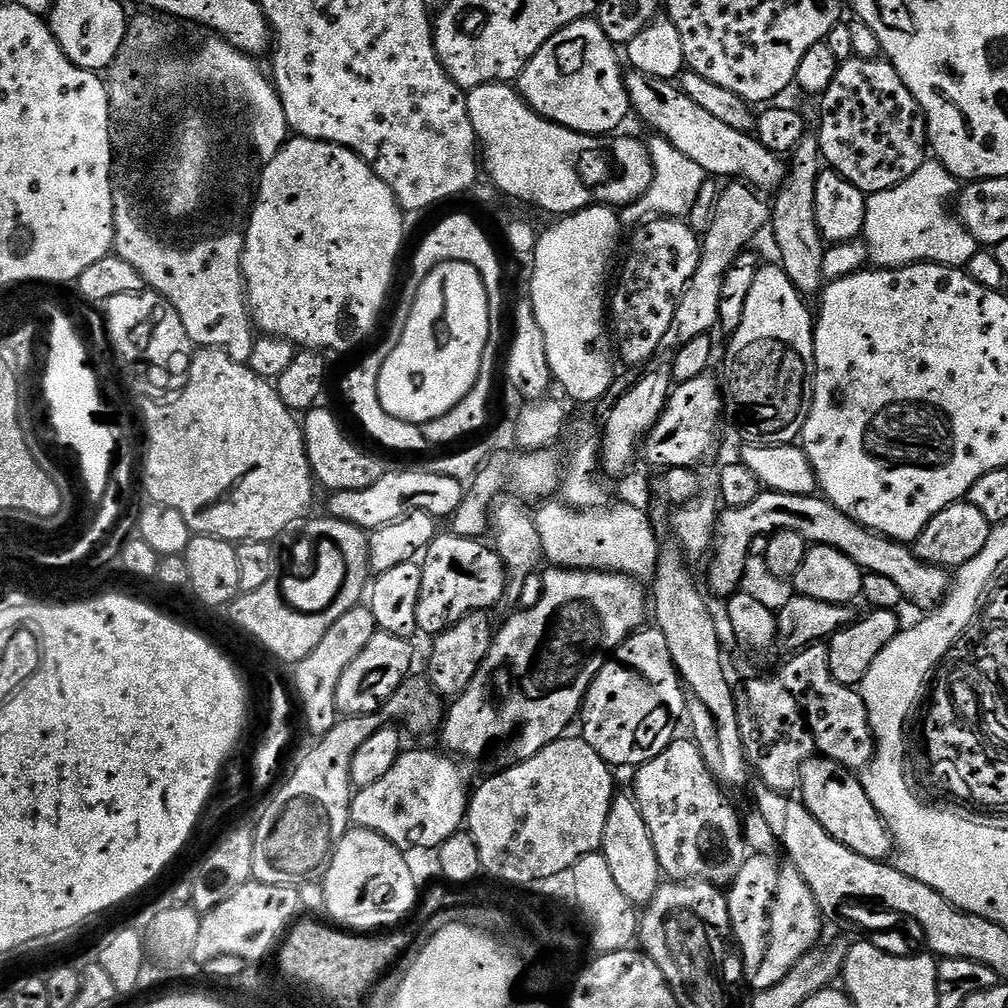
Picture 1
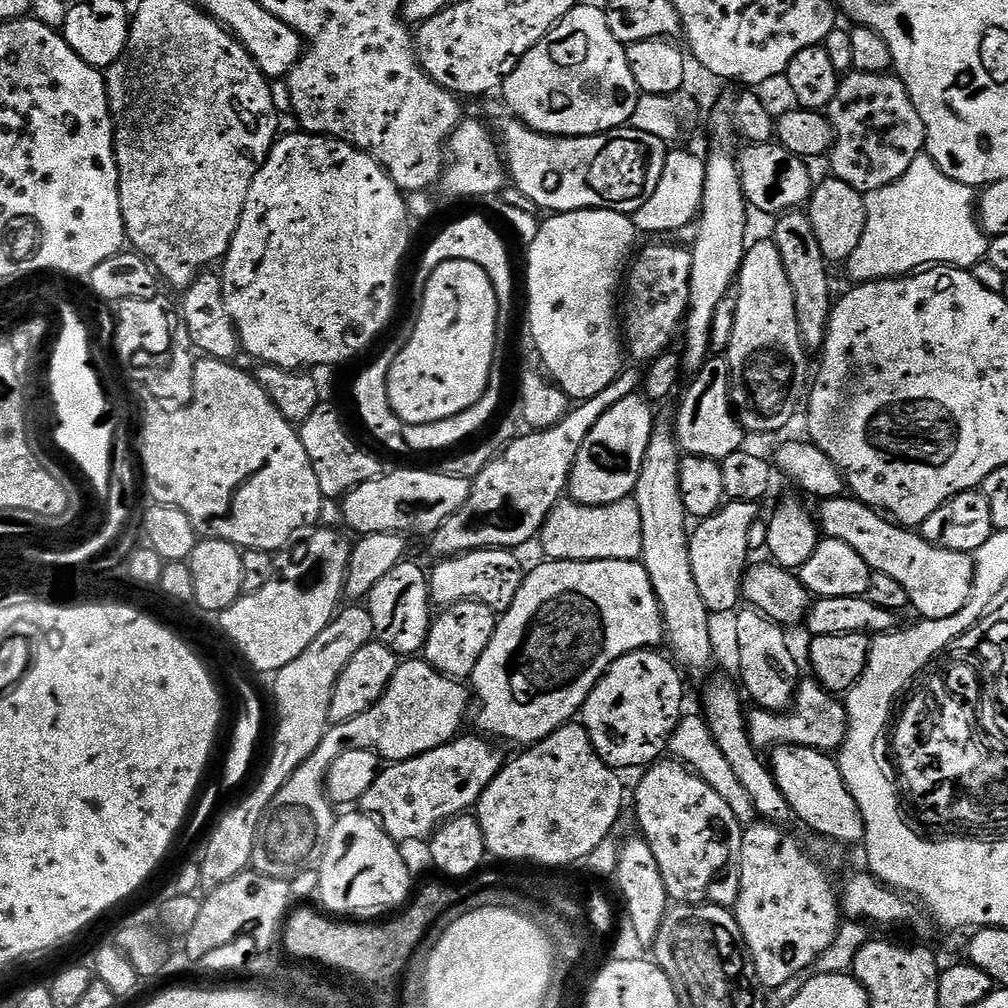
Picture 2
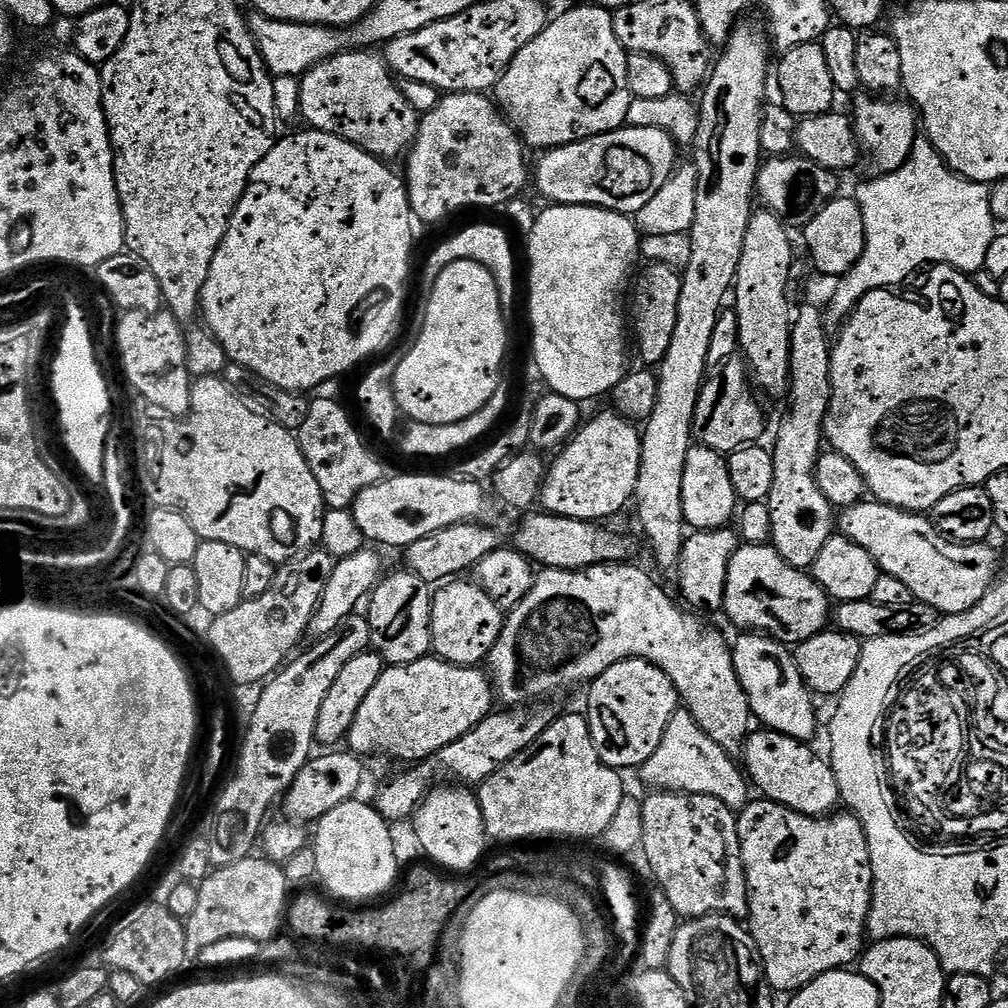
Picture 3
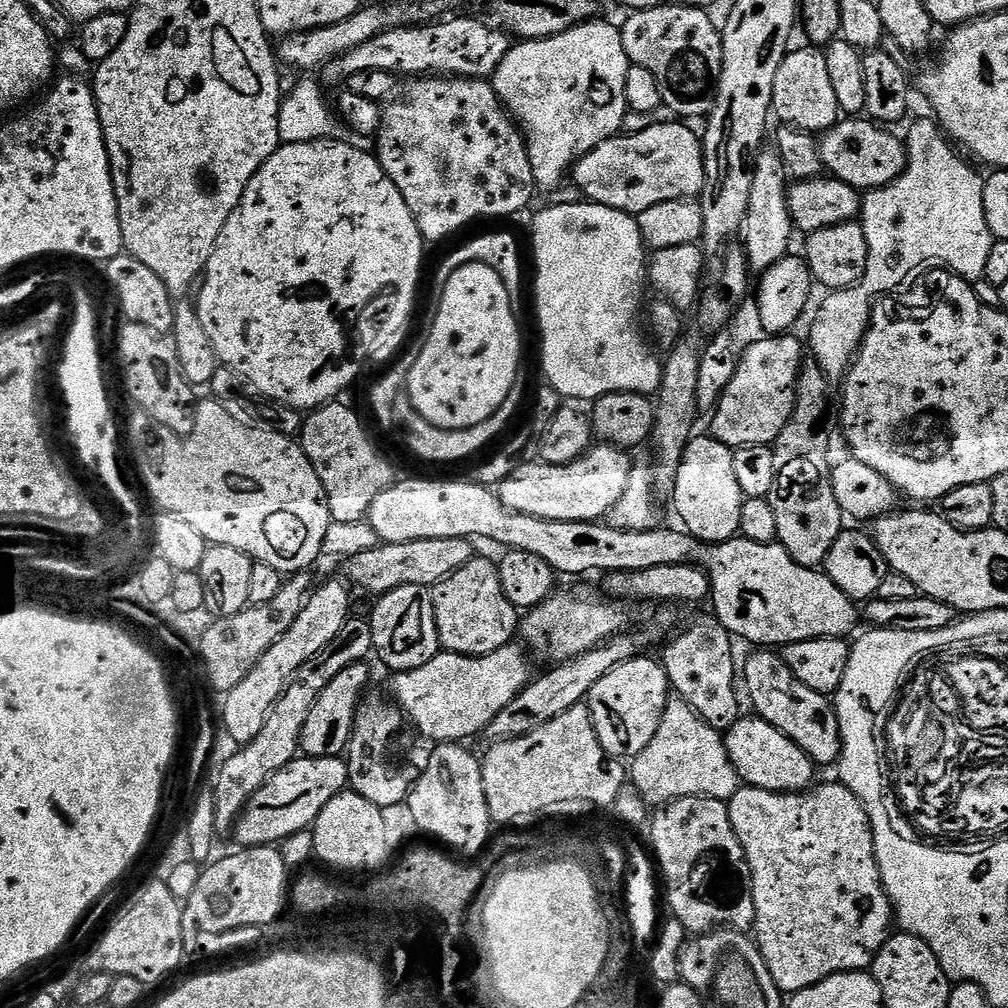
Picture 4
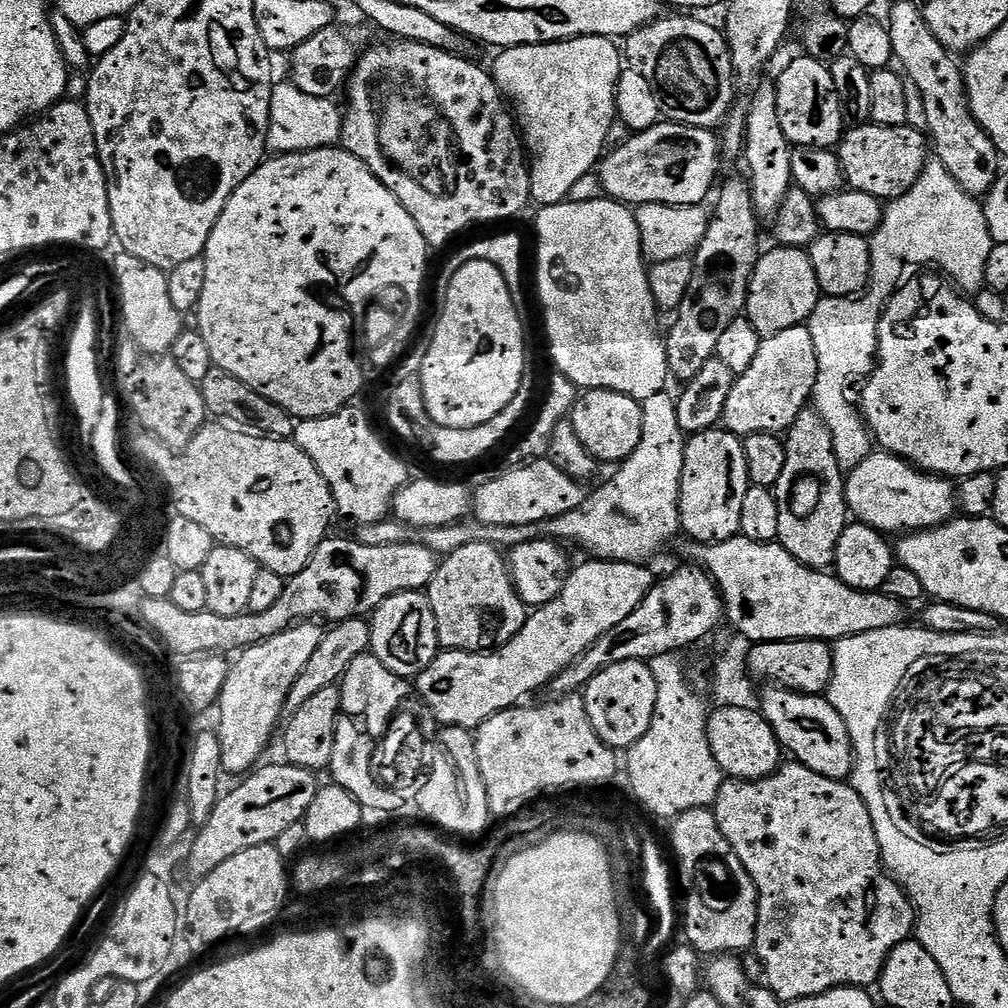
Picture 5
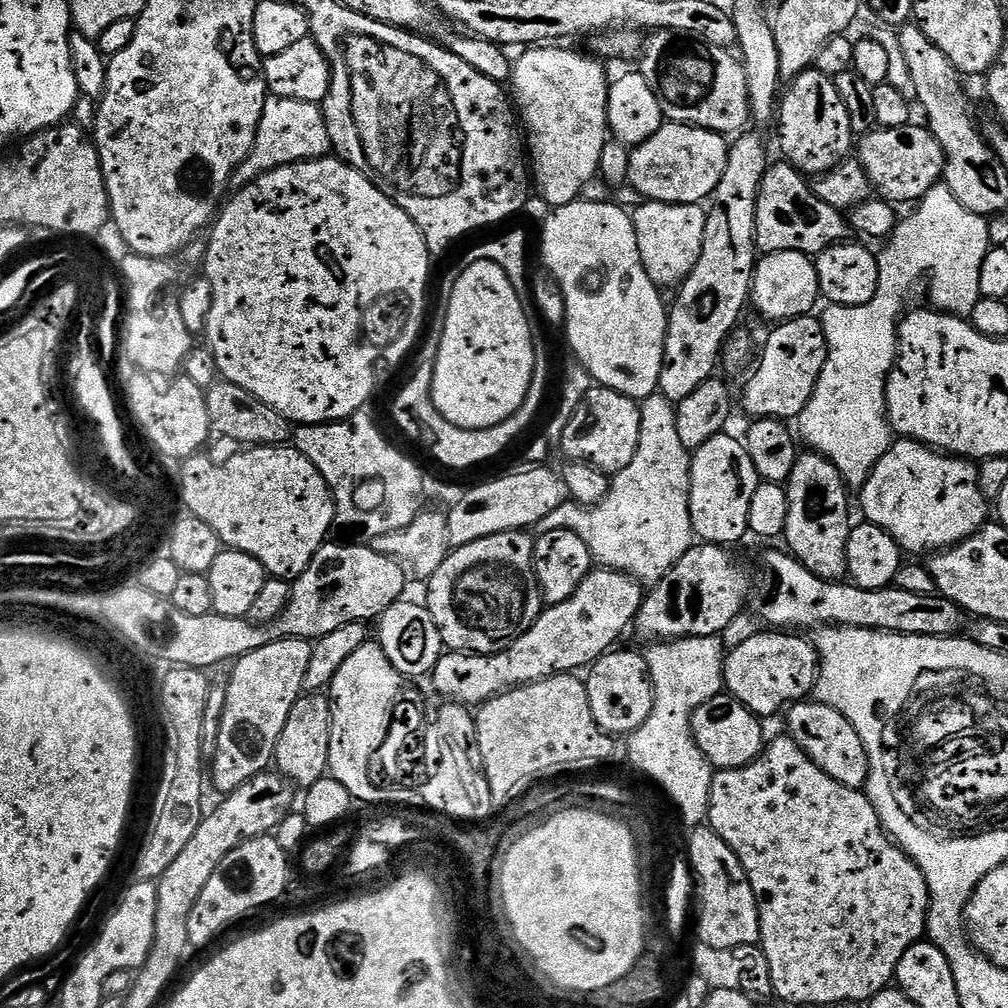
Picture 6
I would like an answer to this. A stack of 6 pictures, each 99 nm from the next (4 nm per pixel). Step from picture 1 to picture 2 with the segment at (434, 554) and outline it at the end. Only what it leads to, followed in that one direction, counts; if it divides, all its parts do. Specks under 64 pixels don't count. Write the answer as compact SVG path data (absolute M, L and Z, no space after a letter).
M487 548L441 559L437 563L440 565L430 572L431 603L445 609L463 600L477 600L503 614L518 598L518 590L524 584L526 567L516 556L519 555L515 551L506 548Z

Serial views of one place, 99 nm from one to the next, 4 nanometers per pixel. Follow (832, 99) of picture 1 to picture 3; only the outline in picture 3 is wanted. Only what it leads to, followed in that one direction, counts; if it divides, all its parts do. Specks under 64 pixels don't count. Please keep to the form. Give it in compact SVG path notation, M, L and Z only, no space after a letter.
M872 94L861 97L854 115L858 156L869 177L885 176L901 168L910 158L918 138L918 112L911 103L896 100L900 98L877 98Z

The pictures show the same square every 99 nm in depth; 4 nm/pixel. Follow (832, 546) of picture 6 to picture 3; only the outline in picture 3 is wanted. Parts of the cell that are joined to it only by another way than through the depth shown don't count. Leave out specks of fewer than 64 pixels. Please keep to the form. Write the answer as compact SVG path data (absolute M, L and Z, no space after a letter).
M804 306L800 313L795 313L788 334L788 375L790 383L786 403L788 409L780 420L780 429L776 432L776 448L771 449L774 462L774 486L770 486L770 494L766 501L770 510L771 547L790 566L801 570L811 569L813 562L822 554L822 546L834 534L834 509L832 503L822 494L816 481L816 460L822 455L824 440L824 419L830 406L832 387L830 386L830 362L832 361L832 344L826 331L821 309Z

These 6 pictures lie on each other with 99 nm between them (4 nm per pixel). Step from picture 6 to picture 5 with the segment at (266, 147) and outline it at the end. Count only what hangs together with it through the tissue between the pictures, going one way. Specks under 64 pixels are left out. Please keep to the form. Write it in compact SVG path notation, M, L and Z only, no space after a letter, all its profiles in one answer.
M290 82L273 83L268 152L272 154L313 152L319 148L339 145L344 135L344 117L341 109L336 109L336 102L332 98L314 98L314 94L306 94Z

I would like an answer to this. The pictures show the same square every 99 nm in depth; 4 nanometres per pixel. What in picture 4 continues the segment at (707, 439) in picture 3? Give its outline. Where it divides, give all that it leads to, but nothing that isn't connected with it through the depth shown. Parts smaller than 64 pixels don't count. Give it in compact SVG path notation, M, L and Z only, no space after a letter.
M773 335L771 338L754 341L745 352L743 349L736 365L734 378L730 378L730 386L726 386L722 398L716 403L716 407L710 416L712 419L711 435L727 444L729 448L735 450L751 444L775 445L776 439L779 438L786 426L786 422L790 422L792 411L796 405L794 389L796 379L800 377L802 361L805 359L805 357L803 358L804 352L806 356L805 345L801 341L800 345L792 336L794 335Z

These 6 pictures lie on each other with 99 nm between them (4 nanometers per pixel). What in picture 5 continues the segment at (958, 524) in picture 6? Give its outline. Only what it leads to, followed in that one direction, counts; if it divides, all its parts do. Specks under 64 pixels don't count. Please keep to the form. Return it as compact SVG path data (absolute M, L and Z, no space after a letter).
M874 450L865 460L858 462L858 466L851 468L844 481L844 497L848 503L849 513L859 523L885 534L925 532L928 528L936 528L939 524L948 523L953 519L958 508L958 488L951 479L939 474L921 472L910 461L883 450Z

